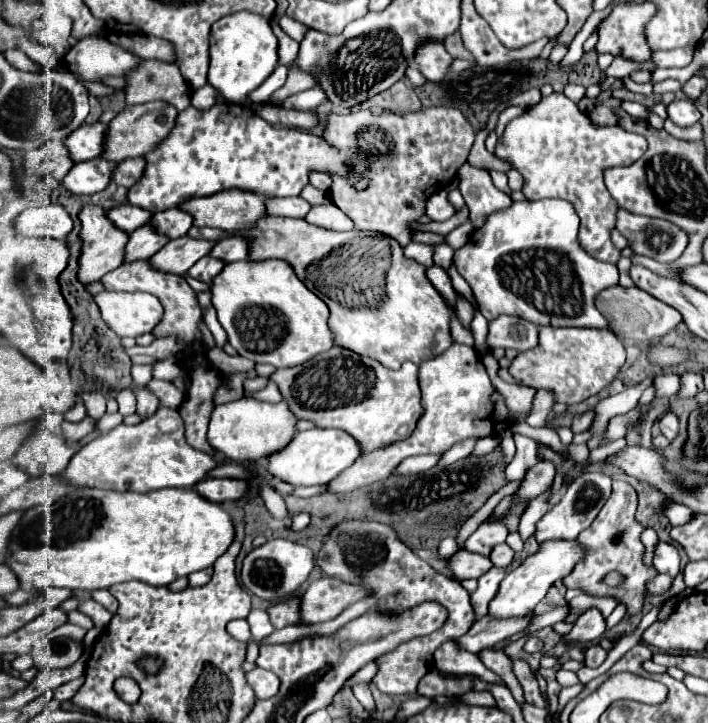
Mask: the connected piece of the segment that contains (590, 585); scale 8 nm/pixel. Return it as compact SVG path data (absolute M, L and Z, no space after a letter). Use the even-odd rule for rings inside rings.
M613 481L613 493L607 499L605 507L599 511L593 525L585 533L579 533L579 537L577 537L577 543L581 547L585 547L585 557L563 579L567 589L579 589L579 591L593 595L593 597L614 596L619 605L625 605L627 617L637 615L643 609L645 595L647 595L645 583L649 579L657 577L657 571L643 563L645 547L641 543L641 533L643 533L645 527L639 525L639 521L635 519L635 513L637 513L637 493L635 493L635 489L629 483ZM609 571L619 571L621 575L625 575L623 584L617 587L609 587L601 583L603 577Z

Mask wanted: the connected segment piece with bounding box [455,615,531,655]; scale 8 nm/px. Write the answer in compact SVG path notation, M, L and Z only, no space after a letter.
M485 615L481 621L473 623L473 627L469 629L469 633L465 633L465 637L459 637L455 643L459 649L477 655L479 651L489 649L495 643L523 631L529 625L529 621L531 615L525 619L505 619L505 621L497 621Z

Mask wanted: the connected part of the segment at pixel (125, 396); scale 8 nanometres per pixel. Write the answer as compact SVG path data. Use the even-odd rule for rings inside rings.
M131 385L131 387L123 389L123 391L117 395L117 403L119 403L119 413L121 413L121 415L131 415L131 413L135 413L135 405L137 405L137 401L135 401L135 387Z

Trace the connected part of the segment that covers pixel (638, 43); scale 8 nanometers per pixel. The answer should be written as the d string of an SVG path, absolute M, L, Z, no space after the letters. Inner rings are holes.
M625 1L625 3L619 3L613 13L599 23L597 27L597 35L599 35L599 41L595 45L595 51L597 55L603 55L603 53L609 53L613 57L621 55L629 61L637 61L637 63L647 63L651 61L651 47L645 39L645 25L649 23L649 19L653 19L653 15L657 13L657 5L653 5L651 1L643 1L643 3L637 3L637 1Z

